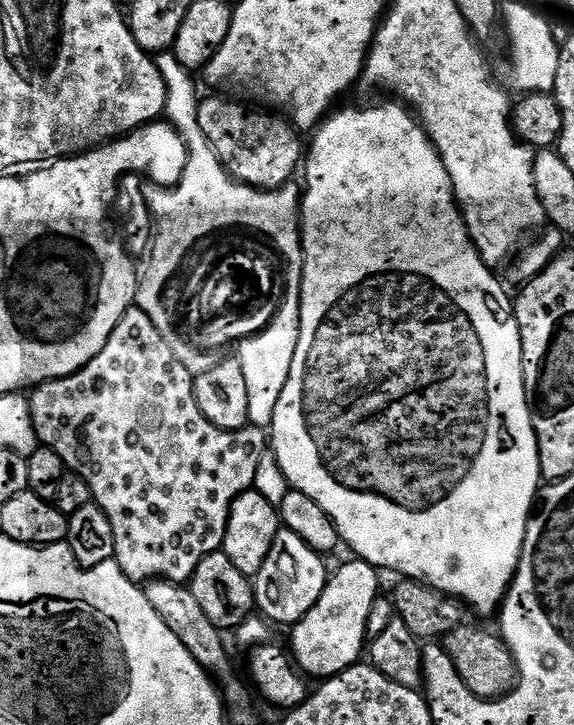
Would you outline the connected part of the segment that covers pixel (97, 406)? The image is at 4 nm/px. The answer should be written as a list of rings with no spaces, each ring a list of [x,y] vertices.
[[[140,306],[129,308],[118,322],[114,334],[106,342],[102,351],[84,368],[79,368],[73,376],[63,376],[61,380],[48,380],[45,384],[35,385],[31,389],[28,400],[28,413],[32,415],[32,425],[36,431],[36,439],[43,447],[54,450],[58,458],[62,458],[65,469],[77,472],[92,491],[93,501],[110,518],[110,530],[114,530],[114,550],[116,565],[137,582],[149,580],[169,580],[175,584],[187,585],[192,579],[194,570],[202,558],[211,552],[219,552],[224,547],[224,535],[228,525],[228,511],[232,503],[244,492],[249,491],[256,483],[256,471],[260,461],[260,453],[266,448],[266,432],[262,428],[245,426],[236,432],[227,432],[202,414],[194,394],[193,373],[189,365],[183,364],[174,354],[174,350],[166,342],[164,332],[156,327],[156,321]]]

